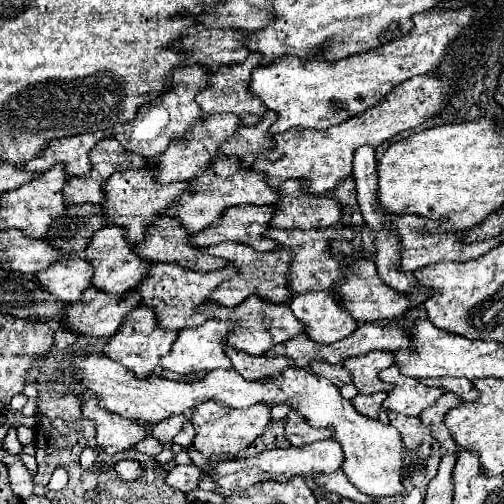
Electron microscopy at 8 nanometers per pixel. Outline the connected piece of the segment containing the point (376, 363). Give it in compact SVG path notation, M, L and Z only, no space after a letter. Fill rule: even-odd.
M372 350L362 356L352 356L344 362L344 366L352 372L352 382L360 390L360 394L374 394L374 392L390 392L392 384L386 384L378 378L382 368L394 364L394 354L384 350Z

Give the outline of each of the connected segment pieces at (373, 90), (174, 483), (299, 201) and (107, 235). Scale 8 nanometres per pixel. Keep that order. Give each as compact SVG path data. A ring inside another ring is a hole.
M476 6L422 12L414 16L416 26L410 34L334 62L324 60L320 54L308 58L306 62L298 56L282 56L274 60L274 64L260 66L252 72L250 90L262 98L266 108L278 112L278 122L270 128L270 134L278 134L288 128L325 130L378 105L404 80L436 70L442 64L448 46L462 36L476 14Z
M188 464L188 466L176 466L168 472L166 476L166 484L170 484L176 490L182 492L190 492L194 488L198 488L198 482L204 478L202 470L196 464Z
M286 180L286 184L278 188L282 198L276 204L272 226L312 230L338 224L344 214L342 204L324 194L310 194L306 186L308 180Z
M114 224L104 226L92 236L90 246L86 248L86 258L90 258L90 264L94 266L94 286L112 294L124 294L136 288L148 276L152 266L152 262L140 258L134 252L134 246L126 240L126 230Z

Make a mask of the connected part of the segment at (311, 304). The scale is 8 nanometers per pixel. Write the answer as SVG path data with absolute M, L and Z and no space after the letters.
M332 290L296 294L290 308L294 316L304 322L306 334L320 344L342 340L358 328L358 320L350 316L342 300Z

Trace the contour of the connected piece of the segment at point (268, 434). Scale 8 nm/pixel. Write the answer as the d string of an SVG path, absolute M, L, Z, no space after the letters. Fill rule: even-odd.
M272 420L264 434L258 436L246 450L238 452L238 456L258 456L260 452L272 450L272 448L290 448L286 436L284 436L284 428L286 428L286 420Z

